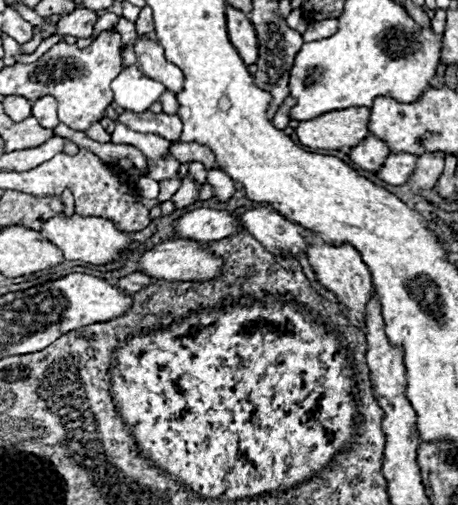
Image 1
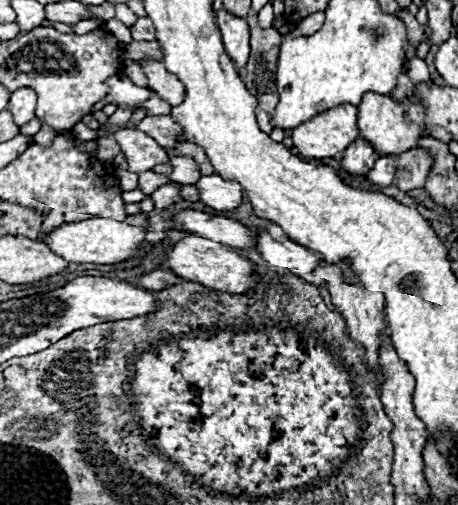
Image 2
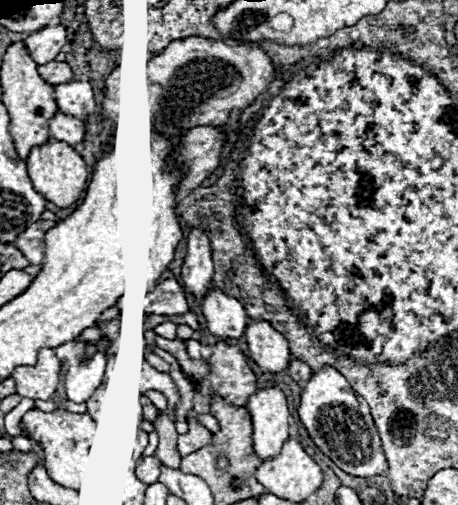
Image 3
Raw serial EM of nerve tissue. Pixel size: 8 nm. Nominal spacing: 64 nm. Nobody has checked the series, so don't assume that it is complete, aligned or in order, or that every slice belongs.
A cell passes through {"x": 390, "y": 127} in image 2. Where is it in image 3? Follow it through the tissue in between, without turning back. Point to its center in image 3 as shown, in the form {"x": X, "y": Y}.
{"x": 28, "y": 98}

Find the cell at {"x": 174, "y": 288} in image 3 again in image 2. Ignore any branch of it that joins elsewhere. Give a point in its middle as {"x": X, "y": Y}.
{"x": 165, "y": 197}

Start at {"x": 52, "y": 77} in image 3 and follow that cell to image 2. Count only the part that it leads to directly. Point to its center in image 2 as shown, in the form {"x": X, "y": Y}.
{"x": 410, "y": 169}

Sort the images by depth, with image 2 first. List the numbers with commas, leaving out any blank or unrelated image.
2, 1, 3

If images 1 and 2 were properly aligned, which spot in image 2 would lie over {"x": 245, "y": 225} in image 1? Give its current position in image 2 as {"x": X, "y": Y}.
{"x": 245, "y": 235}

